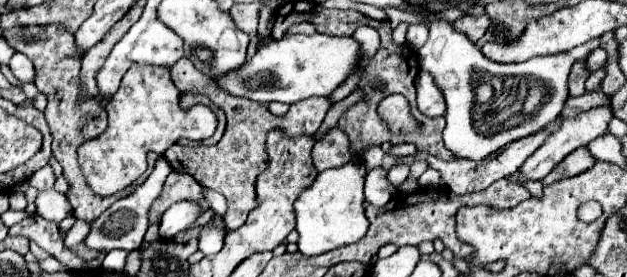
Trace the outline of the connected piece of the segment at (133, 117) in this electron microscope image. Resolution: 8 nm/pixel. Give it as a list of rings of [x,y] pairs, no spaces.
[[[134,63],[128,73],[122,77],[122,85],[118,93],[112,97],[112,103],[106,107],[108,113],[108,127],[102,135],[98,135],[96,141],[84,141],[78,147],[78,165],[82,169],[82,175],[88,183],[88,187],[98,195],[114,195],[128,185],[132,185],[144,171],[146,171],[146,153],[156,151],[164,153],[170,145],[174,145],[178,139],[186,137],[192,141],[208,139],[216,129],[216,115],[206,105],[192,105],[190,109],[180,107],[180,91],[176,89],[170,69],[160,65],[140,65]]]

